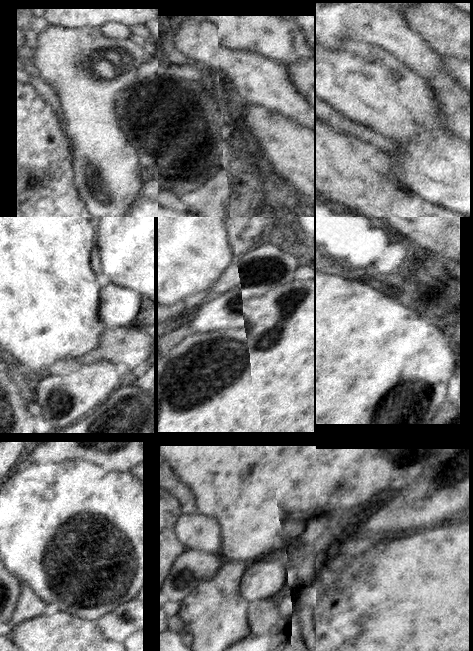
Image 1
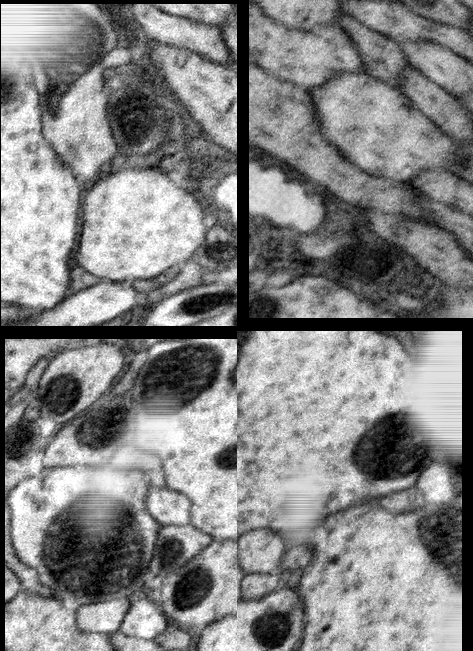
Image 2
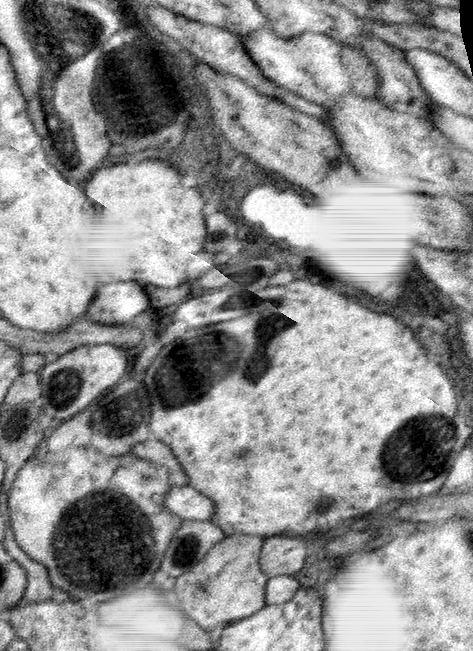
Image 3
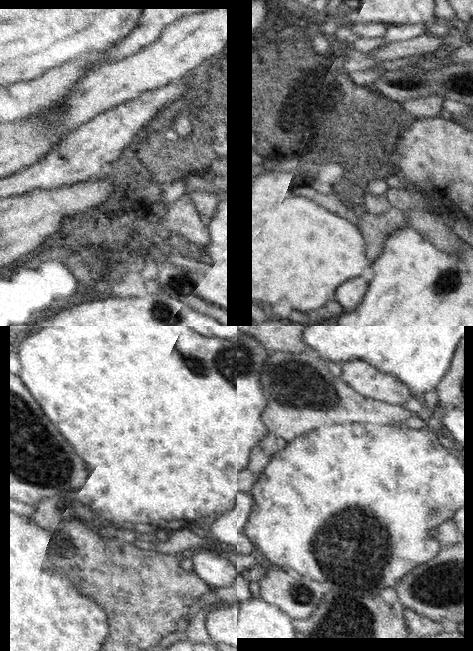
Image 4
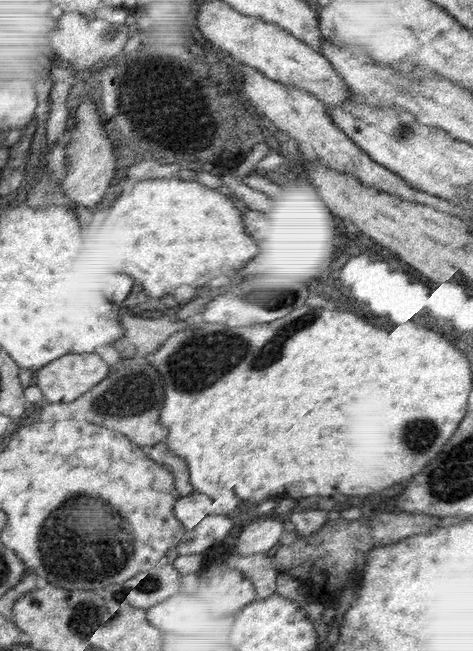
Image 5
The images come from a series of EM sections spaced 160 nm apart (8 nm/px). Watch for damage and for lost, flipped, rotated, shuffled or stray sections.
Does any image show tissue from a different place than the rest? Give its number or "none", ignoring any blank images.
none

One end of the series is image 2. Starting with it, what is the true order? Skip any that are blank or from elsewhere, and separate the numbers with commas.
2, 3, 1, 5, 4

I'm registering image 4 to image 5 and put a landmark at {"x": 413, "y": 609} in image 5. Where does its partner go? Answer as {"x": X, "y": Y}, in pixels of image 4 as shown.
{"x": 69, "y": 632}

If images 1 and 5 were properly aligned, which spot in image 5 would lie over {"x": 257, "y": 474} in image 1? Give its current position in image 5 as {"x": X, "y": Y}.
{"x": 239, "y": 451}

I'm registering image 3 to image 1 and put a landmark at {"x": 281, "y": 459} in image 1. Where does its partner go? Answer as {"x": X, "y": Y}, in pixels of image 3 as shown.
{"x": 288, "y": 469}

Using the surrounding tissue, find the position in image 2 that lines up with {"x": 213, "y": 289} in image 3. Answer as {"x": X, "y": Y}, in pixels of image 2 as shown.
{"x": 203, "y": 285}

